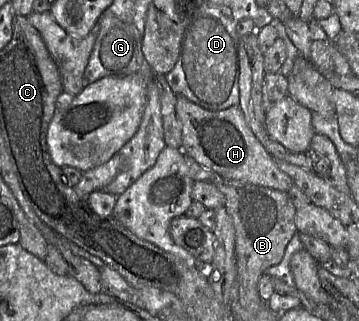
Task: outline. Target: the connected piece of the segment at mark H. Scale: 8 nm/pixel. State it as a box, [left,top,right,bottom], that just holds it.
[176,95,293,192]

